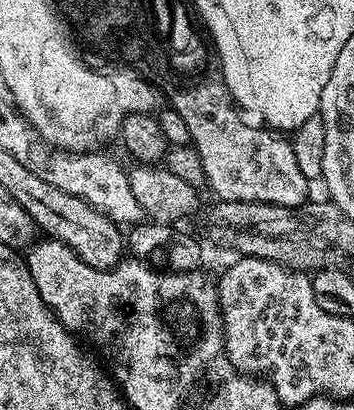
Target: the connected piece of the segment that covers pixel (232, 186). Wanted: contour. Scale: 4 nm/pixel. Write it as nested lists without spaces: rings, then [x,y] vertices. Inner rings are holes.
[[[200,87],[198,95],[193,91],[178,93],[170,106],[190,125],[191,146],[195,147],[206,169],[206,187],[216,194],[217,200],[258,201],[283,207],[298,207],[309,198],[310,180],[302,177],[294,149],[288,139],[272,139],[264,131],[248,131],[232,115],[228,107],[228,95],[220,87]]]

